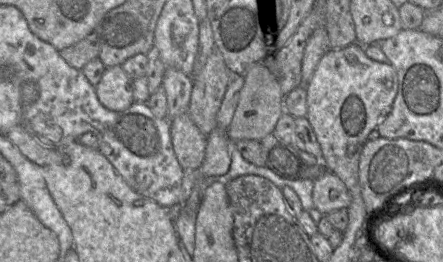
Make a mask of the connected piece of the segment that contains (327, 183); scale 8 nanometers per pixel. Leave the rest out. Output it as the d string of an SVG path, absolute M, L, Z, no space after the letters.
M326 170L314 181L312 198L314 208L323 215L336 210L347 209L351 202L346 185L330 170Z

